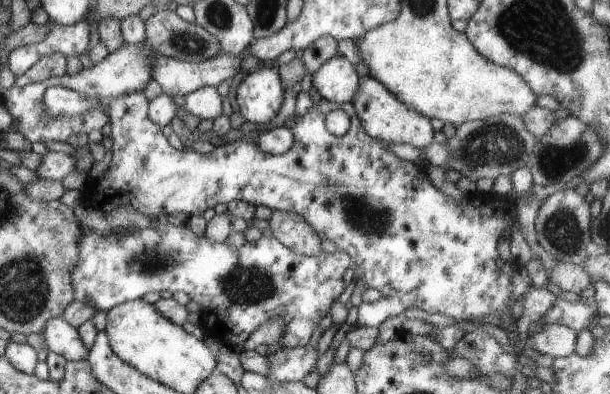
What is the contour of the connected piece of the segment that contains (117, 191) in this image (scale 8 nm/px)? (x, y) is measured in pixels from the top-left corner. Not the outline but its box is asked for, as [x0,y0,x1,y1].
[43,86,519,345]

